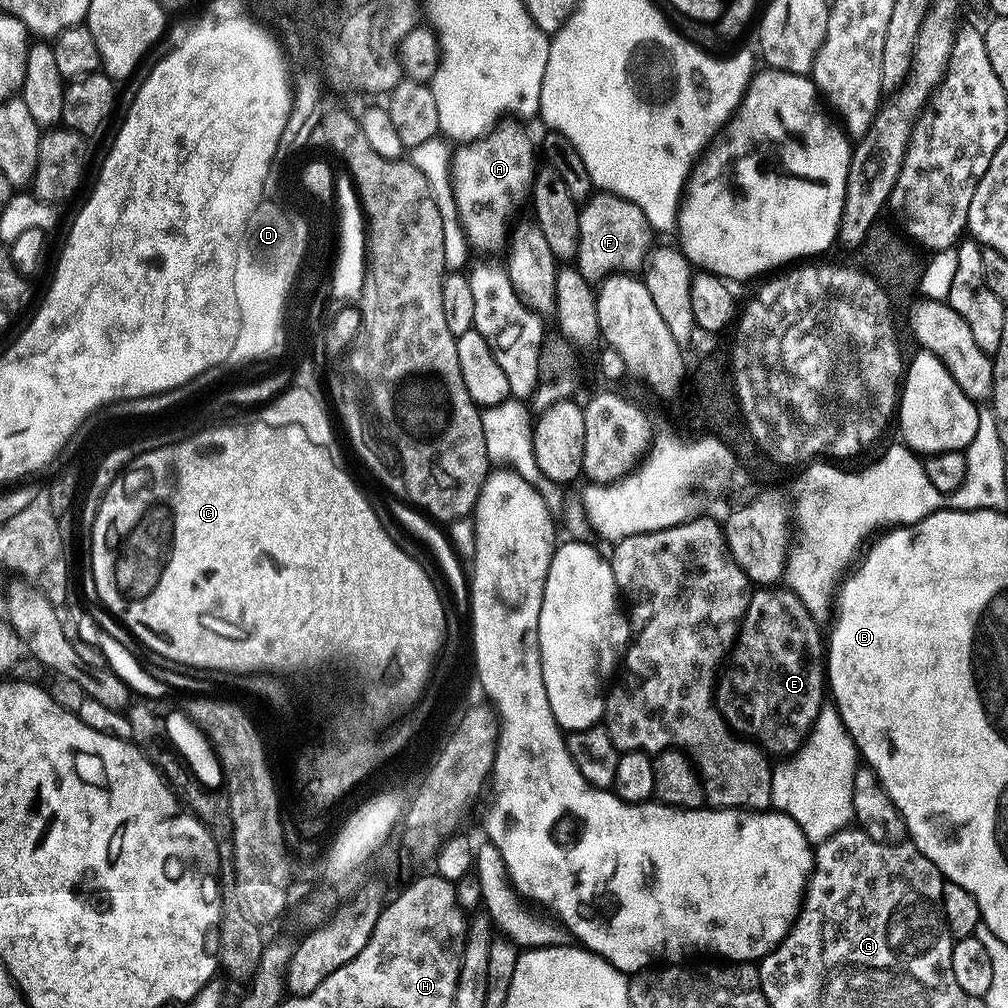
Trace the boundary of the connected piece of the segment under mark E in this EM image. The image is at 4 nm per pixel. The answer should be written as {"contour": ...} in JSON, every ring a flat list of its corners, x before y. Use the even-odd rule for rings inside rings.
{"contour":[[760,586,760,587,757,587,755,589,755,591,753,591,751,593,751,595,749,595,749,597,748,597,748,609,746,610,746,614,744,615,744,617,742,617,742,619,740,619,740,628,736,631,736,640,733,641,733,643,732,643,732,647,726,657,726,663,723,665,722,671,719,673,718,679,714,685,714,703,715,703,716,709,718,711,720,711,721,714,729,714,728,712,732,712,732,716,730,715,730,720,733,725,744,724,748,720,749,730,752,732,760,732,760,740,758,739,759,747,761,749,763,749,763,751,765,753,771,754,773,757,775,757,774,755,780,756,780,757,776,757,776,758,787,758,787,757,799,752,800,747,803,744,805,744,805,742,808,741,808,735,812,733,812,727,814,726,814,722,818,718,820,709,825,707,825,704,826,704,826,644,825,644,825,641,822,639,822,632,821,632,821,636,820,636,820,628,816,624,819,624,817,617,812,616,810,614,810,610,806,610,806,606,802,606,802,602,799,600,799,598,796,597,794,595,794,593,792,593,791,587,788,587,788,586]]}

